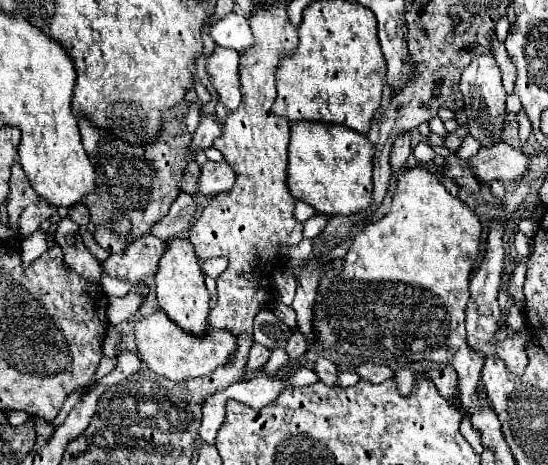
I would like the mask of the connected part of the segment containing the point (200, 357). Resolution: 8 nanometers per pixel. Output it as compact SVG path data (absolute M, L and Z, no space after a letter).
M156 312L148 318L142 318L134 326L136 330L136 346L142 362L156 374L166 376L168 380L190 380L198 376L206 376L218 366L228 364L236 350L236 336L228 330L216 330L214 326L206 328L206 334L192 336L176 322L172 322L164 312Z

